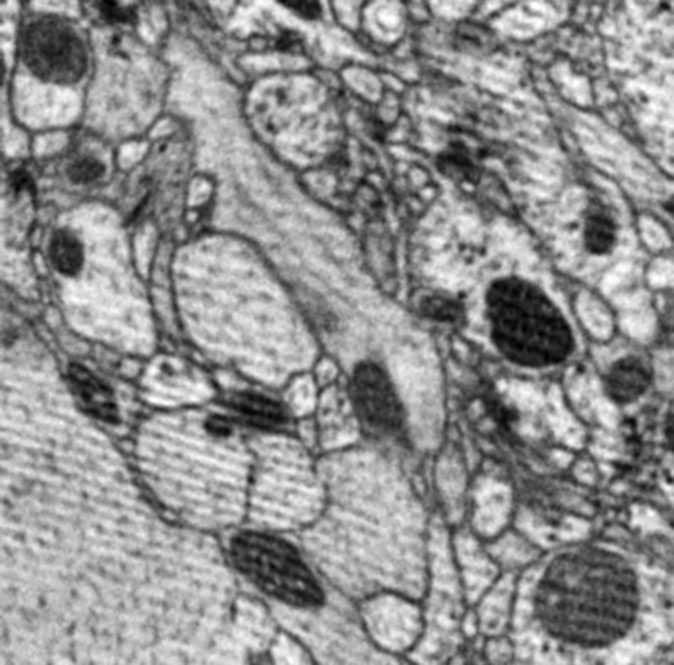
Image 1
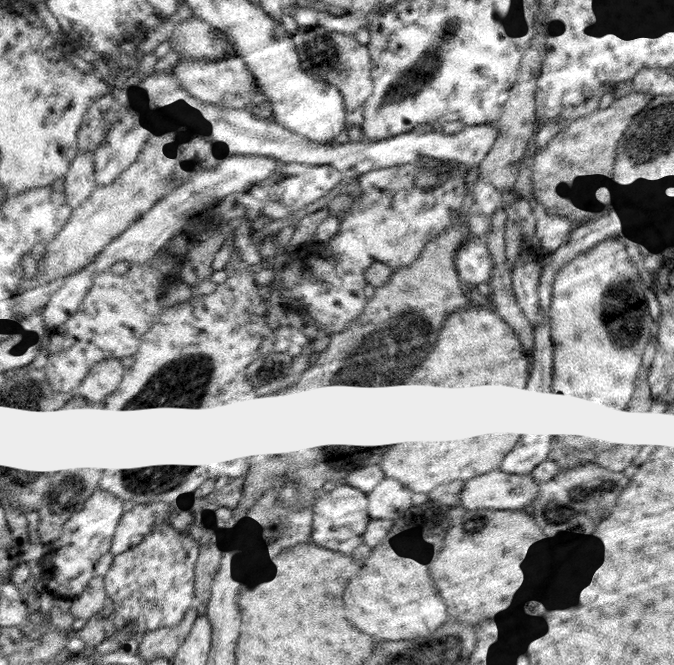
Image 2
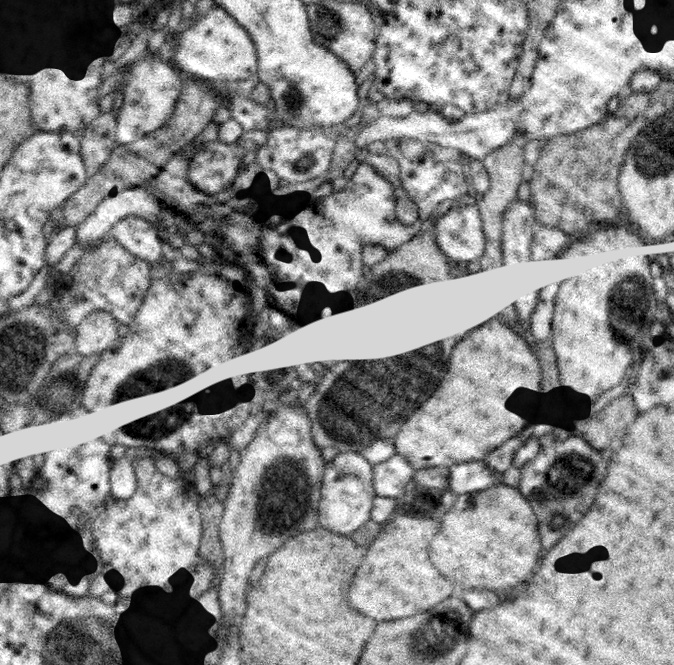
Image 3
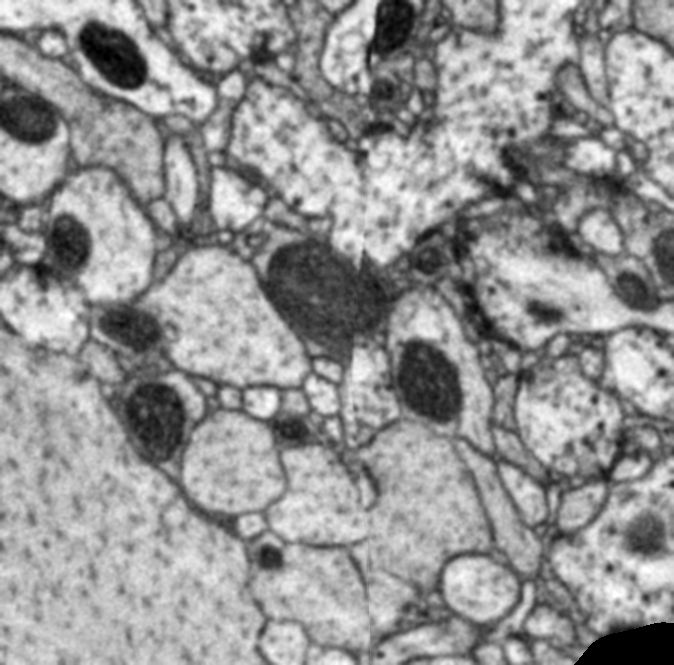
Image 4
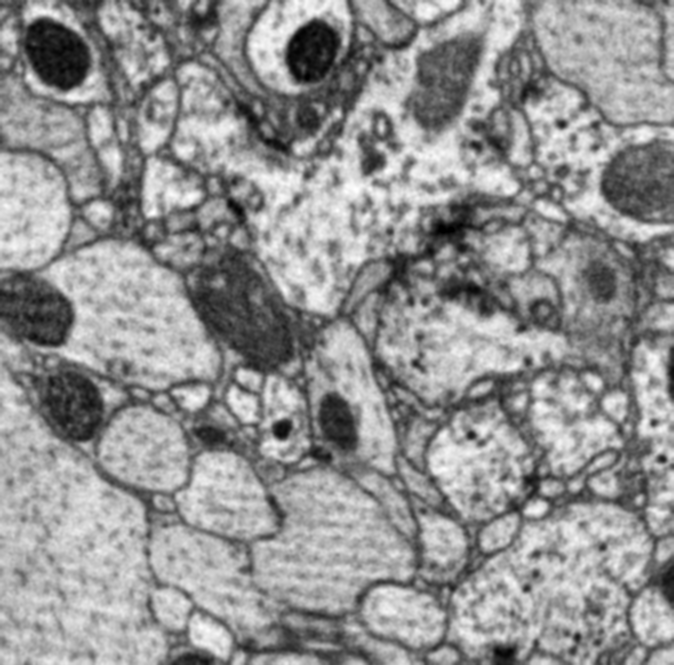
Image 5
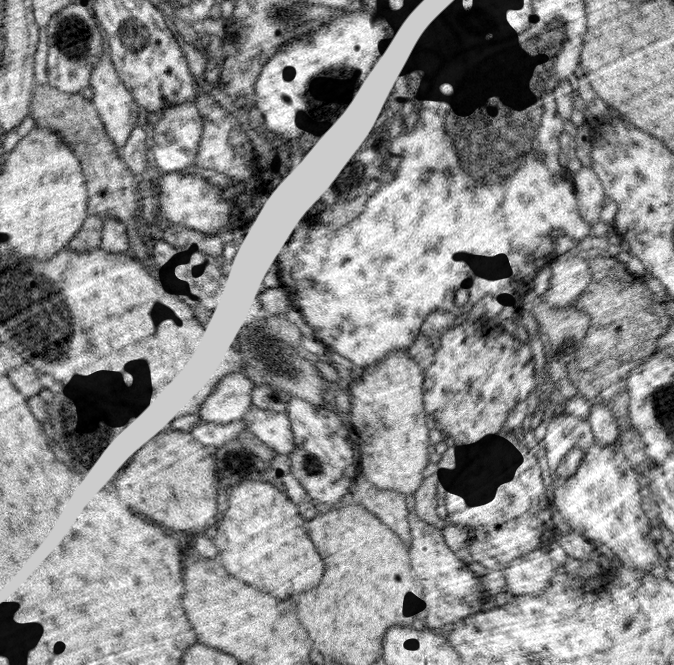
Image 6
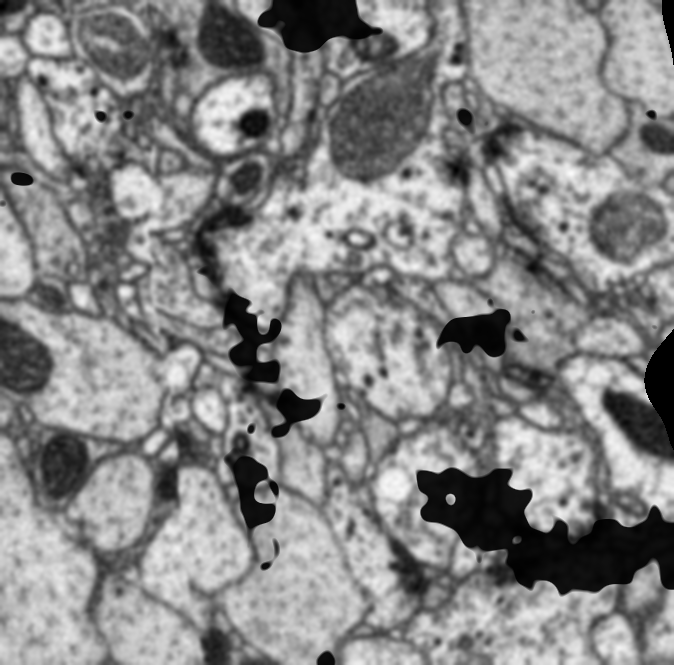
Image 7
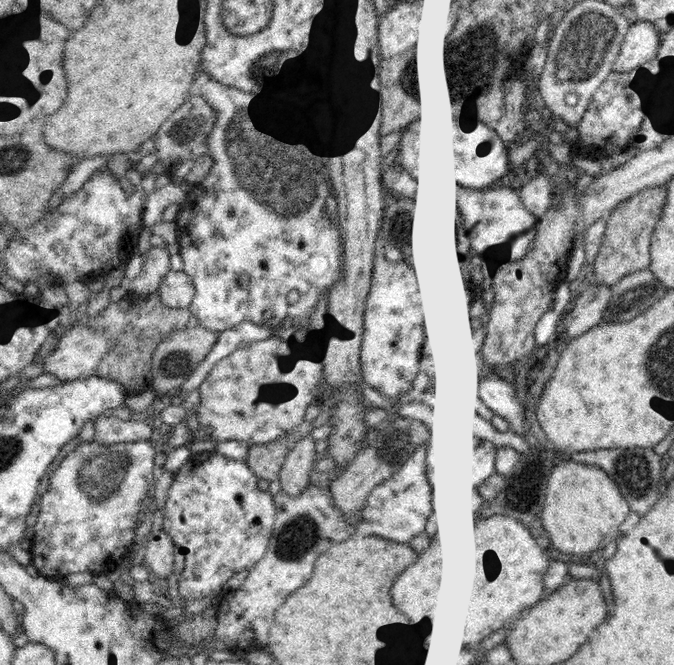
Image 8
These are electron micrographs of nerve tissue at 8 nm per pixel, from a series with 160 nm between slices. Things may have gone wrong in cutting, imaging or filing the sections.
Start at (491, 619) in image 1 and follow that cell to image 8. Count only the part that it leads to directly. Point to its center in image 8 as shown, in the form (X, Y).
(159, 558)

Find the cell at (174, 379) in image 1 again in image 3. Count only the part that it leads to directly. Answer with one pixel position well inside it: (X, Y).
(469, 477)

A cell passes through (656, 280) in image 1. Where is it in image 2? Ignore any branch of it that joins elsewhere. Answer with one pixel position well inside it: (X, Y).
(2, 356)

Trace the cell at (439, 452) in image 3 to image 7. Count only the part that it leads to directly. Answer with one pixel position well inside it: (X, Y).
(88, 373)

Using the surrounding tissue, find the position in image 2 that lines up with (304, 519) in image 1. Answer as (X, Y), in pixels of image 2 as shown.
(366, 621)

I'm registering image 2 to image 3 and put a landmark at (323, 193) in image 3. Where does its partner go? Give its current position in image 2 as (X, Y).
(322, 222)

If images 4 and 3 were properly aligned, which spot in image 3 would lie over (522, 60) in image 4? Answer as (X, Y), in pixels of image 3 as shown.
(168, 148)

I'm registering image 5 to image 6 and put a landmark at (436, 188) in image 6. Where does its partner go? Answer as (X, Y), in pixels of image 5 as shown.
(375, 153)

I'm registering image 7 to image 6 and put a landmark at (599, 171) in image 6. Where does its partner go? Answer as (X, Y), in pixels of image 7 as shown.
(492, 161)

